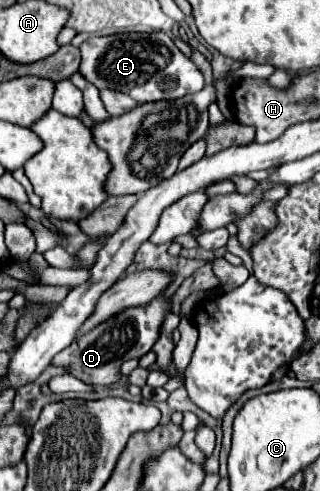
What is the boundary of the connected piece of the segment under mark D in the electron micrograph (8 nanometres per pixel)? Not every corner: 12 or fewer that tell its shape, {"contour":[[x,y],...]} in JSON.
{"contour":[[169,299],[107,319],[51,365],[93,385],[159,337]]}

